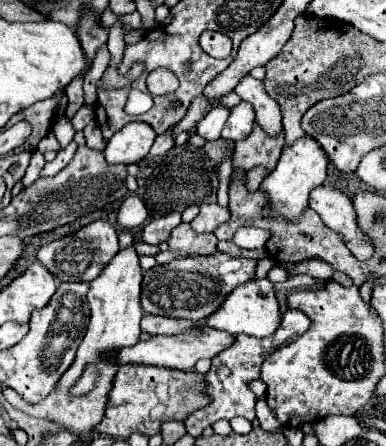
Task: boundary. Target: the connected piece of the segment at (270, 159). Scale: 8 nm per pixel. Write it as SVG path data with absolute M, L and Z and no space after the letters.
M254 125L254 131L244 141L236 143L232 165L242 167L244 171L256 165L264 165L272 171L280 159L282 145L284 145L284 131L272 137L272 135L266 135L262 127Z

